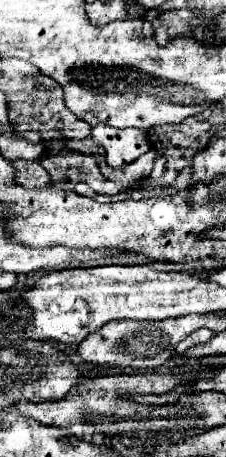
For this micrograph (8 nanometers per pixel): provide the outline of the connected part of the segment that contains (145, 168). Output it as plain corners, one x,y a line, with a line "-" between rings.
150,148
148,154
140,156
138,160
134,160
132,164
128,164
124,168
116,168
116,170
112,166
108,166
104,156
94,156
94,158
96,158
96,164
98,164
100,172
104,174
104,178
128,186
128,184
134,184
134,182
138,182
138,180
142,180
142,178
146,178
150,174
154,158
156,158
156,152
154,152
154,148

